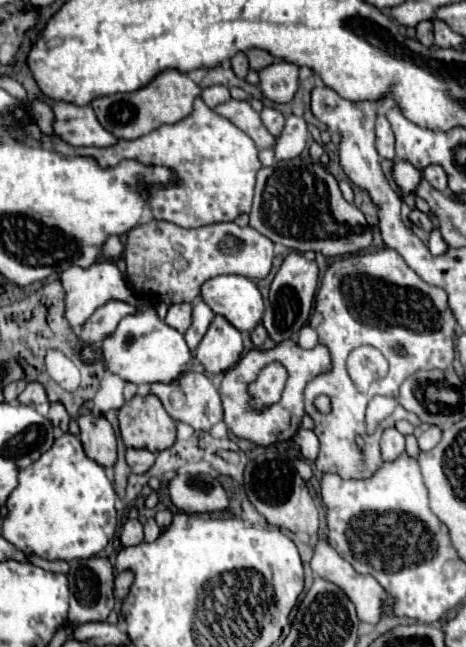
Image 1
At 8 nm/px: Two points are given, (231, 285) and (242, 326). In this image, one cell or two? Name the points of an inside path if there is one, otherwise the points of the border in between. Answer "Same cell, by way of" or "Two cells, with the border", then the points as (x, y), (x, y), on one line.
Same cell, by way of (233, 293)

